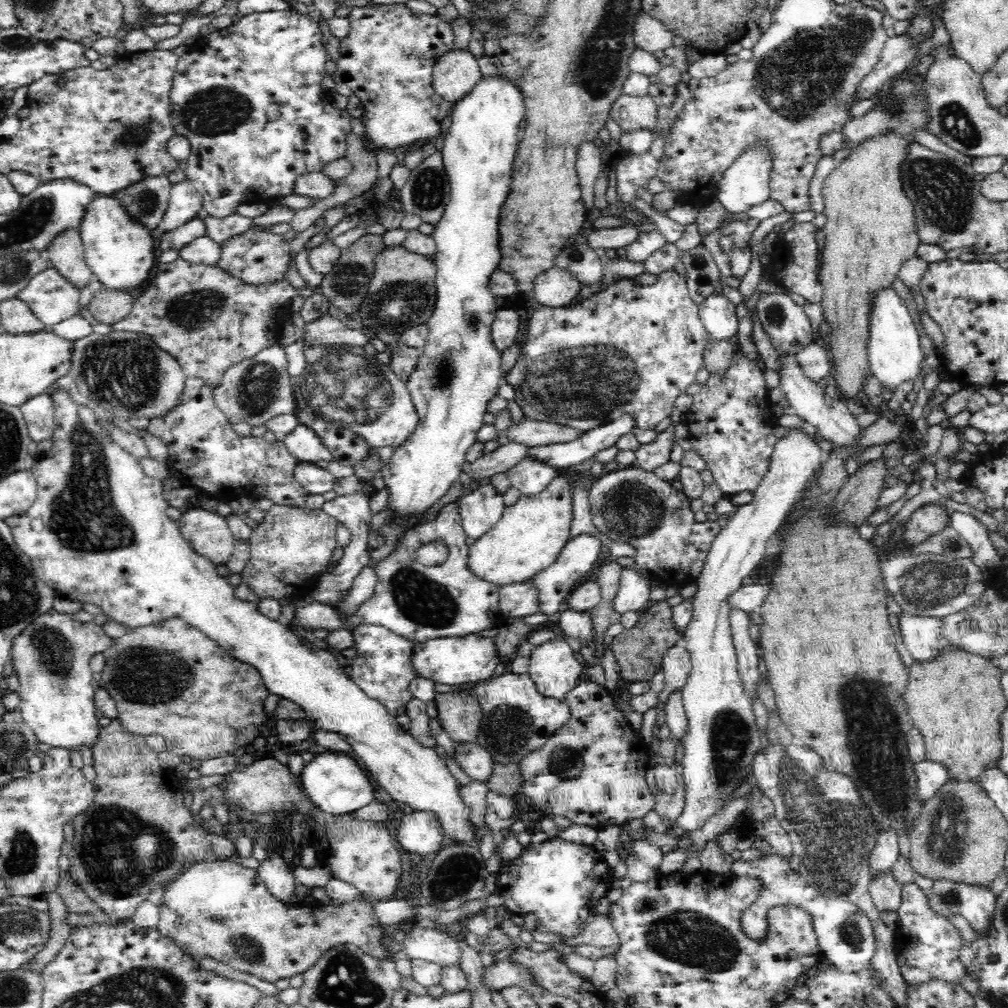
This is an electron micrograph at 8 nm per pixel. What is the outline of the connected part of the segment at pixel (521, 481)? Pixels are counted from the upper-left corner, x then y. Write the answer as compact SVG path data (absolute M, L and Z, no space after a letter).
M526 454L505 473L510 481L510 486L530 495L541 492L558 472L559 470L546 466L545 462L528 458Z

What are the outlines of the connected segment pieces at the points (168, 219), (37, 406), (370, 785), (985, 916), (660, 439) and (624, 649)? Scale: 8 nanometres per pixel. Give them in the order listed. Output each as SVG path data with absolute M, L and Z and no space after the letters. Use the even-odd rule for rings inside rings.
M187 178L176 184L172 183L167 210L162 222L151 230L152 236L159 240L164 233L197 218L202 208L202 197Z
M48 392L27 400L20 406L23 417L28 424L30 438L34 442L50 440L55 423L55 403Z
M316 750L315 757L305 763L300 782L312 804L329 815L352 814L379 795L377 786L364 772L361 764L356 763L355 757L342 752Z
M945 878L933 881L933 887L924 890L932 911L946 917L960 914L978 933L984 934L987 931L997 898L990 887L983 884L960 884Z
M676 407L670 412L670 418L672 418L672 424L664 432L661 432L654 442L641 444L640 448L635 450L634 467L654 472L658 466L662 466L662 464L670 461L674 441L678 440L674 435L674 425L683 421L682 414Z
M666 601L652 603L648 609L640 611L639 621L631 630L624 630L616 636L609 647L617 658L619 680L628 682L650 681L659 671L665 652L681 643L683 636L676 631L672 621L672 607Z

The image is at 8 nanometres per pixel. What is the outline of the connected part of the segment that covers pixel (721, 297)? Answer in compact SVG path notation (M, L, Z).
M712 293L699 304L699 315L708 340L734 339L739 326L734 305L723 293Z

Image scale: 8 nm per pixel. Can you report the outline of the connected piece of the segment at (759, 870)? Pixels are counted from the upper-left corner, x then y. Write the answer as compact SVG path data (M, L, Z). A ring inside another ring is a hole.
M773 852L766 859L750 861L739 859L731 863L732 871L755 875L764 884L758 898L742 911L740 916L742 931L754 941L762 941L768 932L768 909L777 905L785 906L786 903L799 905L811 915L821 956L828 959L836 968L846 971L856 971L870 965L878 947L875 943L875 929L863 909L857 904L852 904L852 901L824 896L816 887L810 886L800 872L790 869L788 862L788 859Z

